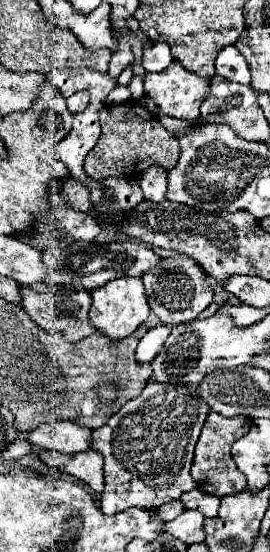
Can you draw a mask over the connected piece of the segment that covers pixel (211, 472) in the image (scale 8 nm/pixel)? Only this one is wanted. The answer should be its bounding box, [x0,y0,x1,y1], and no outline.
[192,412,250,498]

